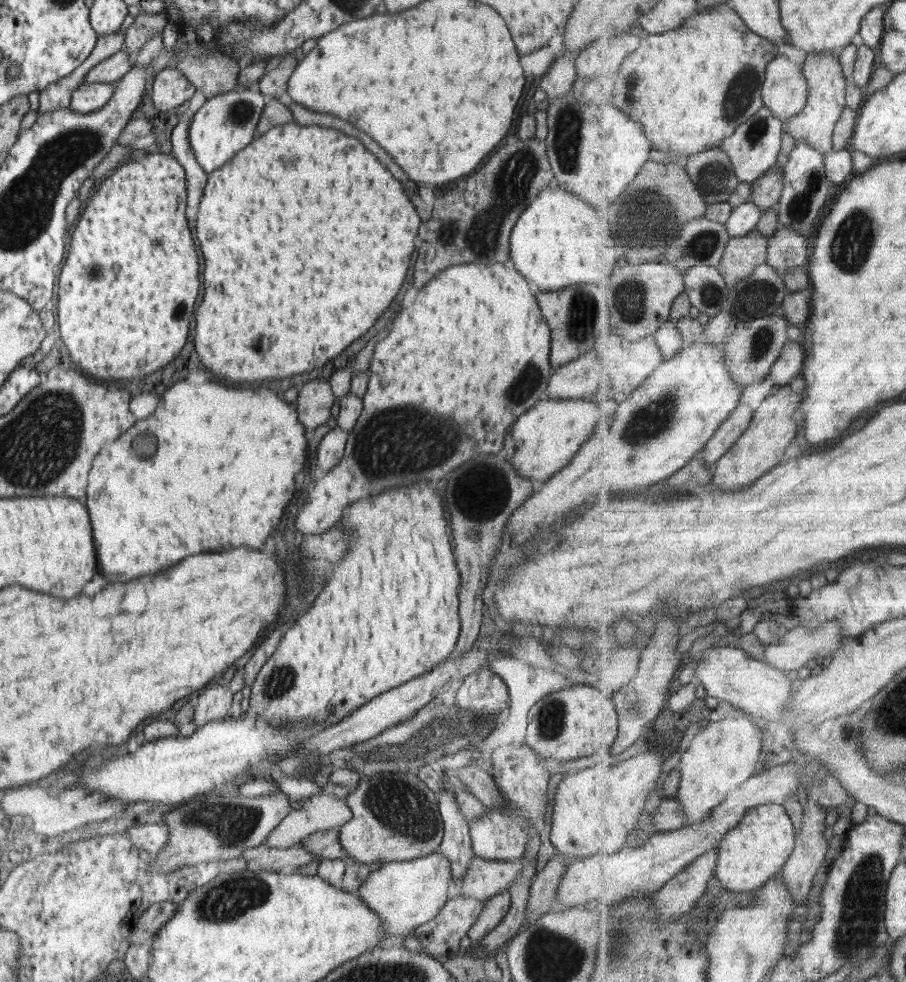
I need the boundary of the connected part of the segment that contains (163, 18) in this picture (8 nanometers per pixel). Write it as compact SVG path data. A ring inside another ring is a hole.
M166 9L156 14L148 14L142 10L134 18L134 23L127 28L125 33L125 45L123 49L128 51L127 55L132 59L137 56L137 52L143 44L150 40L152 36L162 33L164 26L170 21Z

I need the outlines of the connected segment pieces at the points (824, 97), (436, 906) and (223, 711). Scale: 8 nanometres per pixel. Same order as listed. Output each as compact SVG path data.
M812 53L804 64L804 71L811 84L811 99L802 114L792 117L787 125L787 132L792 133L800 143L807 140L814 148L829 153L834 150L834 132L838 122L849 106L849 94L854 89L852 82L844 73L844 65L837 53Z
M436 850L412 860L384 862L380 869L370 873L356 894L383 920L383 927L387 932L385 942L389 946L392 940L397 943L404 936L413 933L414 928L436 918L447 899L453 894L451 880L453 880L451 862L442 851Z
M214 684L207 686L198 697L193 723L195 727L204 726L207 722L222 720L230 715L232 692L229 685Z

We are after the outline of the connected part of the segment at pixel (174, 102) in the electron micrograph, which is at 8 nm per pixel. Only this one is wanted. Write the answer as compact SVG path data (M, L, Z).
M174 66L160 70L152 84L152 101L161 111L177 108L194 96L195 86Z

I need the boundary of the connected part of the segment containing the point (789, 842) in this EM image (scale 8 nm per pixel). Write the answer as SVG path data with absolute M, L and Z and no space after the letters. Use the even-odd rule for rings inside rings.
M770 803L754 807L748 811L743 823L727 834L721 844L716 875L725 888L740 893L755 893L783 870L797 846L796 824L784 804Z

